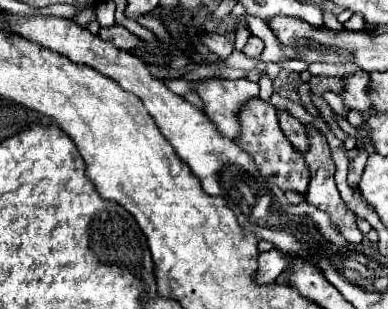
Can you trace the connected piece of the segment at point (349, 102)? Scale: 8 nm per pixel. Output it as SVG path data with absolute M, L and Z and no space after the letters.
M358 70L356 74L350 74L344 78L346 86L344 86L344 94L342 100L346 104L346 108L350 110L358 110L358 112L370 112L372 110L372 100L368 94L368 72Z

